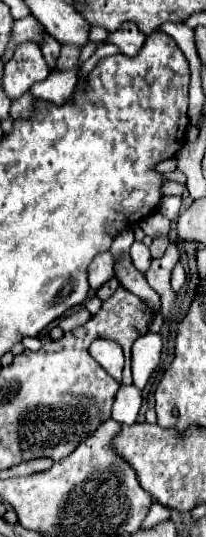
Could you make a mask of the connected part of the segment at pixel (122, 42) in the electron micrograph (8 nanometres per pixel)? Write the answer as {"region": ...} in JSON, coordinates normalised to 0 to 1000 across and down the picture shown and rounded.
{"region":[[[626,39],[597,43],[558,61],[539,61],[519,69],[519,80],[558,80],[587,91],[587,99],[607,99],[626,106],[675,99],[694,76],[704,76],[704,65],[675,58],[675,50],[655,43],[626,43]]]}

